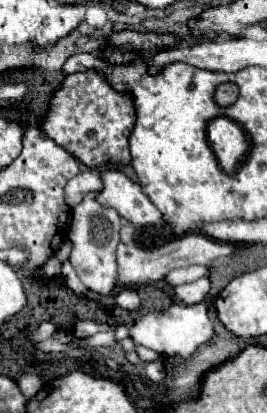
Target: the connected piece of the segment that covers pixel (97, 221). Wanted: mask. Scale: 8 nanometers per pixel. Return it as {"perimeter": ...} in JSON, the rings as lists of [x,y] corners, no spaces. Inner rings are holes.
{"perimeter":[[[89,192],[83,196],[83,200],[71,208],[71,220],[69,220],[69,230],[67,238],[73,244],[71,250],[71,264],[77,270],[79,280],[87,290],[93,290],[101,296],[107,296],[115,288],[117,280],[117,260],[115,260],[115,248],[119,244],[119,228],[121,228],[121,218],[113,208],[105,208],[97,204],[95,192]]]}

